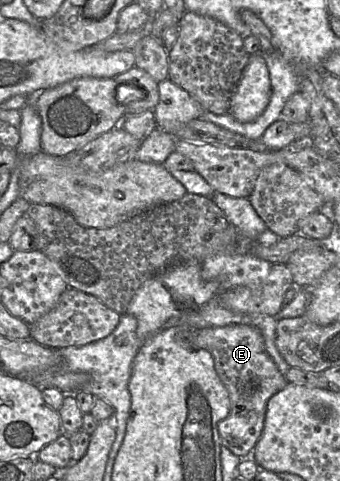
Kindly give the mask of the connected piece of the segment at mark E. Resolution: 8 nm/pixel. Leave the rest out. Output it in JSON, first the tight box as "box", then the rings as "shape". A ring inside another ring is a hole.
{"box":[193,324,288,457],"shape":[[[234,324],[198,329],[193,331],[193,343],[212,354],[215,370],[228,391],[230,412],[217,425],[221,446],[243,457],[262,435],[269,399],[284,389],[288,381],[266,351],[263,335],[253,326]]]}

